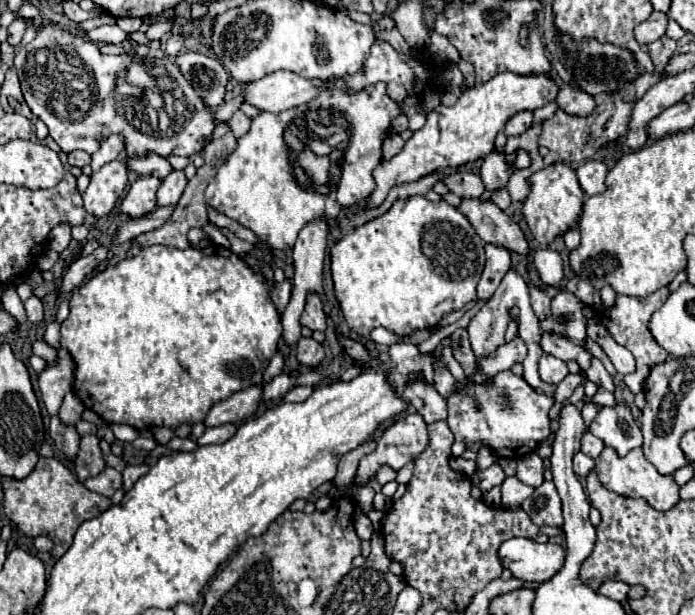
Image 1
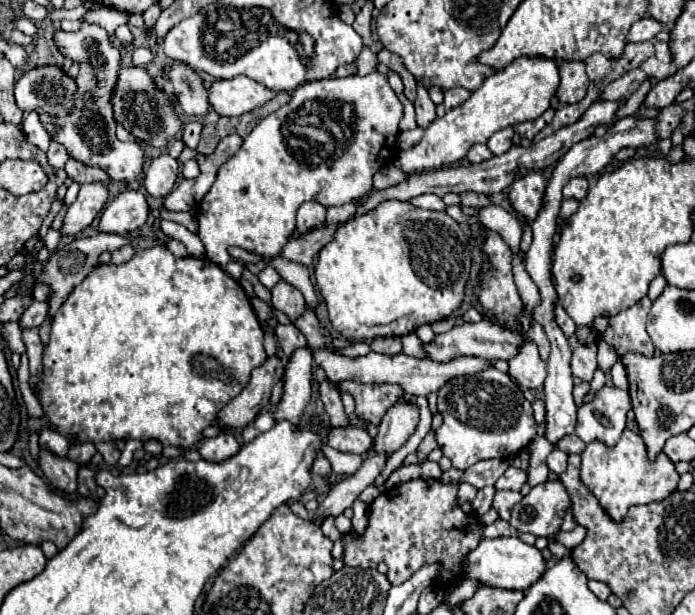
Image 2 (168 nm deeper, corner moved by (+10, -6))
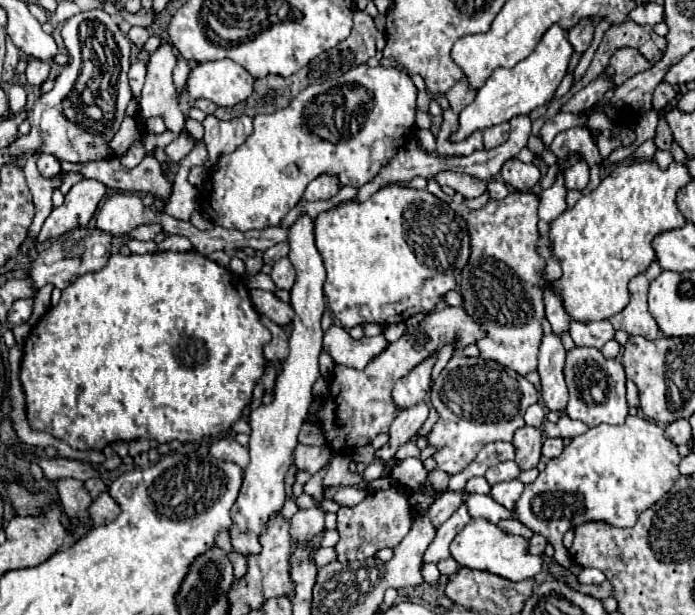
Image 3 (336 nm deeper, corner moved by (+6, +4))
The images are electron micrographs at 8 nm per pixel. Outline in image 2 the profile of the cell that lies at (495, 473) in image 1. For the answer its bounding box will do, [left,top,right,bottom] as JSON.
[457,483,479,505]

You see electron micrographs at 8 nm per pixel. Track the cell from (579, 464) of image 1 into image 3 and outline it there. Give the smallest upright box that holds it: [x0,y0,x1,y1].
[541,439,563,459]

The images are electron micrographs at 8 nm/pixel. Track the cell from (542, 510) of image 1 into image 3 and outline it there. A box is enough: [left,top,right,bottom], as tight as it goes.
[515,417,679,549]

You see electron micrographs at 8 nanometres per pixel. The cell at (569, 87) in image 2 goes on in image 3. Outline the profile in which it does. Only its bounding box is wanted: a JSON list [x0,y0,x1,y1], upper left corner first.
[567,19,595,51]

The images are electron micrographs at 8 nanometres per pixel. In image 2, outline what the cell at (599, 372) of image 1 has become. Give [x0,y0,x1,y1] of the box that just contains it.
[569,335,597,381]

